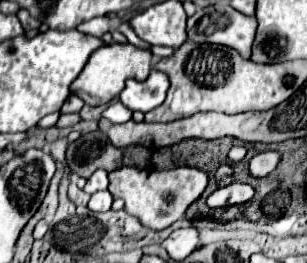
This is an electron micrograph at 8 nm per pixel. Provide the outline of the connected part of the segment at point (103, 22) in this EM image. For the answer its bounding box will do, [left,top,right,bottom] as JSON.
[78,16,108,38]

